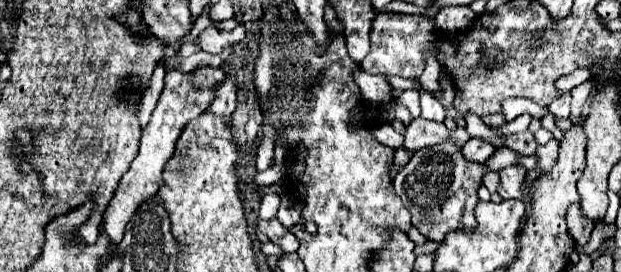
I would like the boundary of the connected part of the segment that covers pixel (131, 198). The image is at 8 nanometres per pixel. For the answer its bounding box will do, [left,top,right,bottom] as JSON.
[102,67,226,245]

